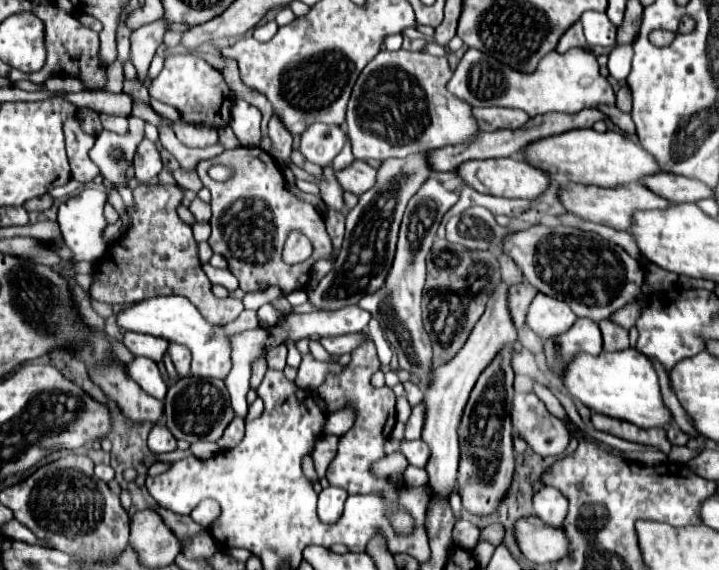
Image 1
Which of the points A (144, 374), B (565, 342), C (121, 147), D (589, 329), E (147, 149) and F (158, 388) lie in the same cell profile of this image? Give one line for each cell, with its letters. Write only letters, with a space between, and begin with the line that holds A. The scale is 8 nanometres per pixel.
A F
B D
C
E

